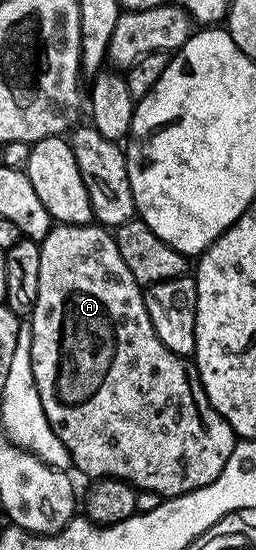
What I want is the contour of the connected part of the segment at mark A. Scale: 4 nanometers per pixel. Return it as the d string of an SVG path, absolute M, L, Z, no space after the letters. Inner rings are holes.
M73 224L52 225L49 233L39 243L41 252L41 277L37 287L37 300L33 312L29 316L31 328L31 363L33 364L33 380L37 384L37 396L41 396L41 408L45 408L45 416L57 432L57 440L65 444L71 457L72 467L88 479L116 478L125 480L136 490L157 492L166 500L188 494L194 490L205 490L213 480L221 476L225 464L229 464L229 456L233 456L233 448L237 441L235 430L209 404L209 396L205 396L205 388L199 379L199 372L188 359L180 354L169 352L165 344L161 344L161 336L153 332L153 320L149 320L149 312L145 308L143 290L137 280L133 280L133 272L121 260L121 252L117 252L115 235L110 229L98 224L74 226Z

